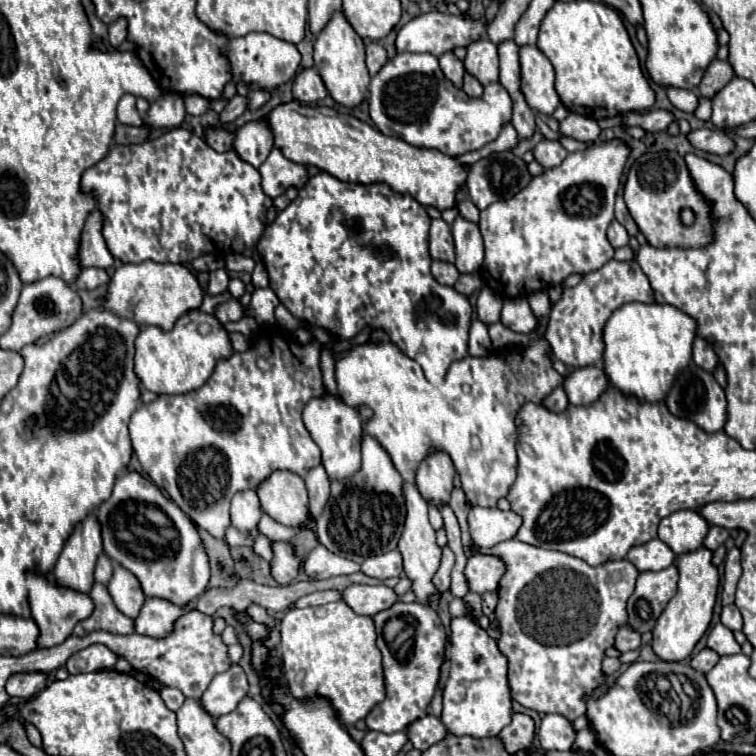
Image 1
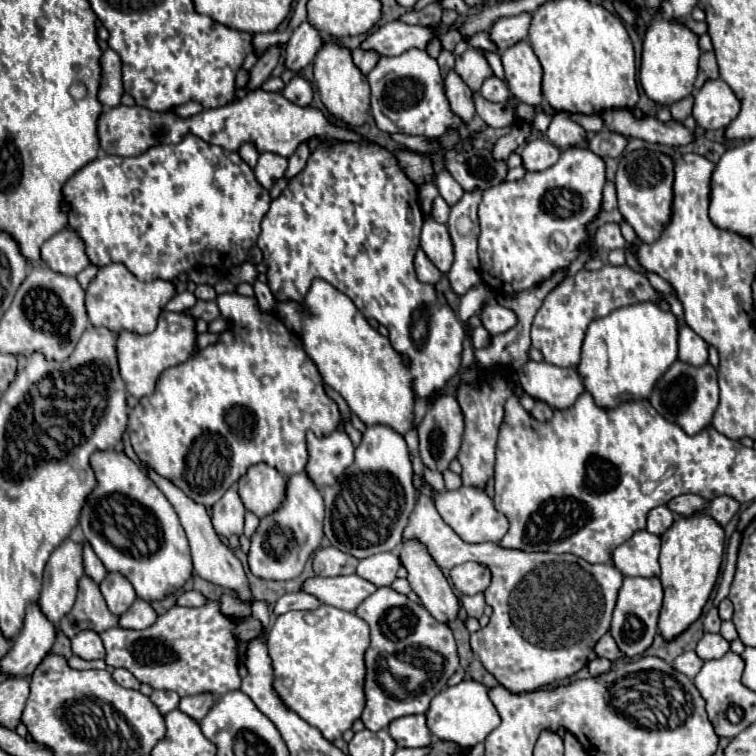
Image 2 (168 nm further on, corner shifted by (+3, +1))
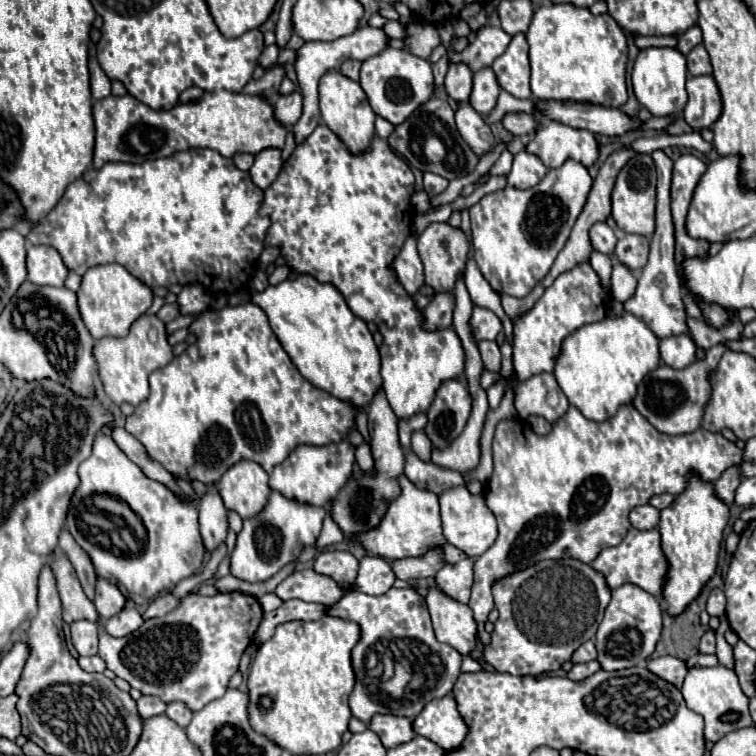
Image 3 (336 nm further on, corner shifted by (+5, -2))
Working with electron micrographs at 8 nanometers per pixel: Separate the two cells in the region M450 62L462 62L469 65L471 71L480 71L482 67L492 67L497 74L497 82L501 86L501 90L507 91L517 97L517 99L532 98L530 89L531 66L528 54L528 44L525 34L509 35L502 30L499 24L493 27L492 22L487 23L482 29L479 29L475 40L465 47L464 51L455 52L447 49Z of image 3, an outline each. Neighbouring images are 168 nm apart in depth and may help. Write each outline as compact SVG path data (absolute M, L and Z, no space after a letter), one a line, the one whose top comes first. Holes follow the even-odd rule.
M492 22L479 29L475 40L465 47L464 51L455 52L447 49L450 62L462 62L469 65L471 71L480 71L482 67L489 67L505 53L512 36L502 30L499 24L493 27Z
M525 34L512 35L505 53L497 57L490 67L497 74L501 90L507 91L517 99L532 98L531 66Z

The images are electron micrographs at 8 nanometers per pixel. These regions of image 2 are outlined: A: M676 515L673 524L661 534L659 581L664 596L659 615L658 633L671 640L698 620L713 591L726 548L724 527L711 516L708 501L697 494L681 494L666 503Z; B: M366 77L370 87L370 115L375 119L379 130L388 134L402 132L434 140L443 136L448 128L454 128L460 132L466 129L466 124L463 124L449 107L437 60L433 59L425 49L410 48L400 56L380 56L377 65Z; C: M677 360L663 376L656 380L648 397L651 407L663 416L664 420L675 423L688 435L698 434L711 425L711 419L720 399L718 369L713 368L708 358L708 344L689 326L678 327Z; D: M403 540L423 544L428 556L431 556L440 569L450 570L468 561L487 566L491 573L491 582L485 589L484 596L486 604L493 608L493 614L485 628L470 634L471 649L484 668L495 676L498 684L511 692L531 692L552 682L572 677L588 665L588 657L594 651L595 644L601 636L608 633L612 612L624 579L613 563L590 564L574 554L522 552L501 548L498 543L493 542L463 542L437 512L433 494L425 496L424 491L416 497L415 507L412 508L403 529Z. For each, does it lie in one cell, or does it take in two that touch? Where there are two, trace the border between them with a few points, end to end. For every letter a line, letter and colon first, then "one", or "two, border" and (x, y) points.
A: two, border (707, 509), (699, 508), (689, 515), (676, 515)
B: one
C: two, border (677, 359), (695, 365), (706, 363)
D: one

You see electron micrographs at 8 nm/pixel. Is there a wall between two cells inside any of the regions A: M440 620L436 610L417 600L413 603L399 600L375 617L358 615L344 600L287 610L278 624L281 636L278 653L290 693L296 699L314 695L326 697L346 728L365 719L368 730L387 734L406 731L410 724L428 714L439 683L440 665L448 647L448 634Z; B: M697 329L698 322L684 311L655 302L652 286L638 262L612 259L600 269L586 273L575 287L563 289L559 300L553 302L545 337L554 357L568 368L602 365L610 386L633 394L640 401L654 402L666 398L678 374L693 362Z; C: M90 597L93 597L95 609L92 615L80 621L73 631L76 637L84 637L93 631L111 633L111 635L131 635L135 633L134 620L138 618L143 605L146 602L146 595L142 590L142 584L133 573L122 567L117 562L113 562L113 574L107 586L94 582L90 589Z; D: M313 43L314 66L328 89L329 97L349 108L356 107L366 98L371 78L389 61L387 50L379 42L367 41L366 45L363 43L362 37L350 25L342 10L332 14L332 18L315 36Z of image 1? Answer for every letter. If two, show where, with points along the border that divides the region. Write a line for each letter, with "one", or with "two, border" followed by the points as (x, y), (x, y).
A: two, border (373, 617), (376, 634), (375, 642), (382, 658), (385, 697), (365, 715), (365, 718)
B: two, border (654, 302), (626, 302), (607, 319), (603, 325), (602, 332), (604, 345), (602, 364)
C: two, border (107, 586), (106, 588), (114, 604), (126, 615), (135, 619)
D: two, border (365, 45), (365, 65), (370, 78)

